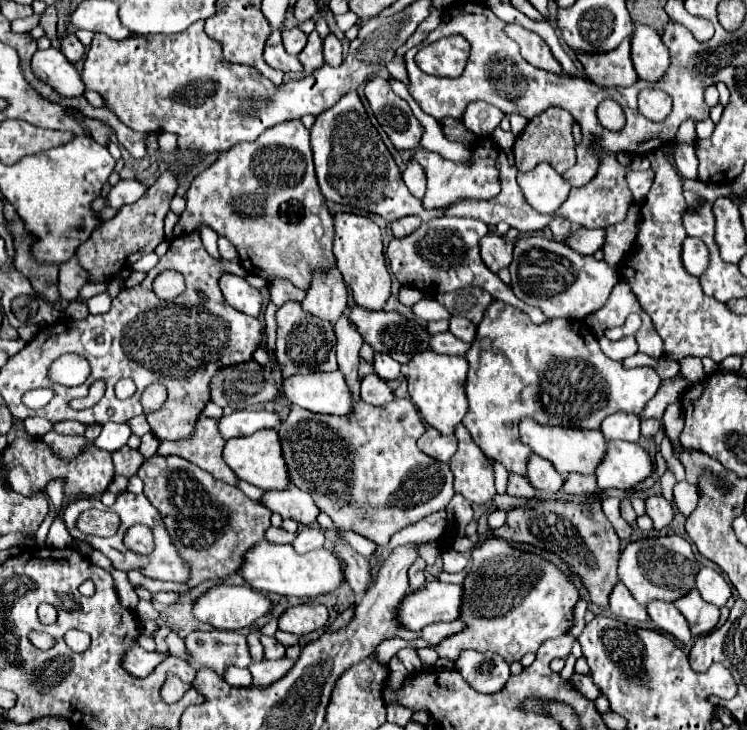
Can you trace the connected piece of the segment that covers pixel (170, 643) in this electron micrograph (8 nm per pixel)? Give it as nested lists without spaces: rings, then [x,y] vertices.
[[[169,632],[169,636],[165,638],[165,644],[167,644],[171,656],[177,656],[177,658],[183,658],[185,660],[185,656],[187,656],[185,644],[183,644],[183,640],[175,632]]]

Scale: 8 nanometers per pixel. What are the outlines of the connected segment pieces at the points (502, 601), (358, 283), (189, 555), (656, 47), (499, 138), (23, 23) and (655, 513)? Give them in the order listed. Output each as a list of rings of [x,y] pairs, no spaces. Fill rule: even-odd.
[[[485,538],[471,550],[471,568],[469,574],[463,580],[463,616],[459,620],[465,624],[461,632],[455,636],[447,636],[435,646],[435,652],[439,658],[455,660],[457,654],[465,648],[475,650],[491,650],[501,654],[509,664],[513,660],[521,660],[527,652],[537,652],[537,648],[547,638],[563,636],[573,626],[573,606],[579,600],[579,588],[575,586],[575,580],[561,572],[553,562],[541,558],[535,552],[525,552],[515,548],[503,538]]]
[[[349,212],[335,214],[333,254],[337,258],[337,270],[343,274],[345,284],[353,292],[355,304],[367,310],[383,310],[387,298],[391,296],[391,276],[387,272],[385,258],[383,258],[379,226],[367,216],[349,214]]]
[[[155,454],[153,458],[143,462],[143,466],[139,468],[139,478],[145,484],[147,500],[159,510],[163,524],[167,526],[173,544],[177,546],[179,556],[183,556],[183,560],[187,560],[187,564],[191,566],[191,576],[185,582],[187,586],[197,586],[205,580],[221,580],[227,574],[235,572],[243,562],[243,554],[251,546],[259,544],[265,538],[265,530],[271,526],[269,508],[247,498],[239,488],[217,482],[209,472],[187,462],[185,458]]]
[[[635,24],[631,34],[631,60],[639,78],[643,80],[653,82],[665,74],[669,66],[669,54],[661,42],[661,36],[653,28]]]
[[[499,126],[493,130],[491,138],[493,138],[493,142],[495,142],[499,148],[511,148],[513,142],[515,142],[515,134],[513,134],[513,132],[503,132]]]
[[[33,14],[33,16],[23,18],[23,20],[13,20],[13,22],[11,22],[11,30],[17,32],[17,34],[21,34],[21,32],[29,32],[29,30],[33,30],[37,24],[39,24],[39,16]]]
[[[649,496],[647,514],[651,516],[655,530],[661,530],[673,520],[673,506],[663,496]]]

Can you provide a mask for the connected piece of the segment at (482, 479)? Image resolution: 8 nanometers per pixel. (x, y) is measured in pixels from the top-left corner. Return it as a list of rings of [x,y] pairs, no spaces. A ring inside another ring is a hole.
[[[463,424],[455,428],[455,436],[459,448],[449,462],[455,476],[455,492],[463,494],[469,502],[487,504],[495,496],[493,468]]]

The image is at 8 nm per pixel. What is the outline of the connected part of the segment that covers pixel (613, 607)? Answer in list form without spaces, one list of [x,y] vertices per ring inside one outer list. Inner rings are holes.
[[[617,582],[615,588],[611,590],[609,612],[617,618],[627,618],[627,620],[637,620],[637,622],[649,620],[647,610],[641,604],[635,604],[631,592],[627,592],[627,588],[621,582]]]

